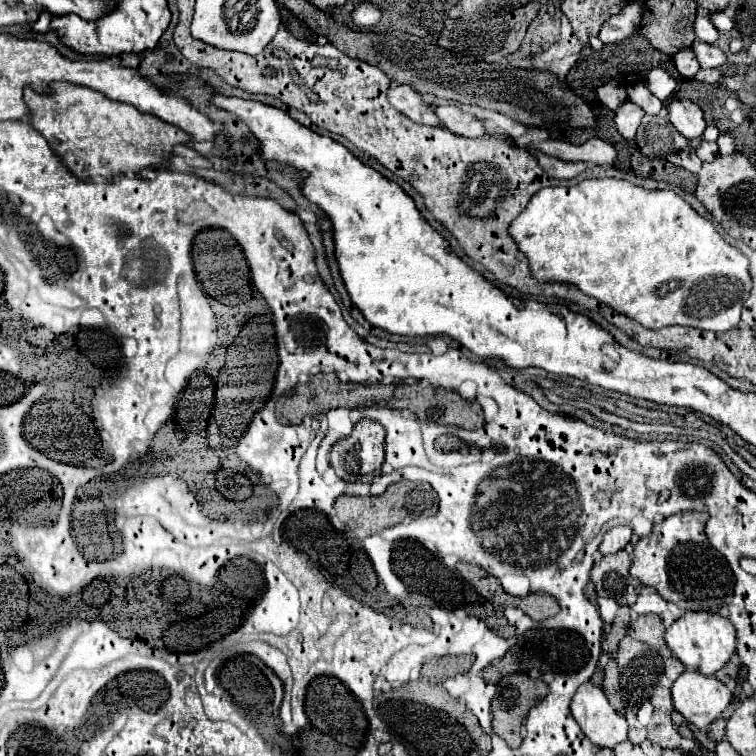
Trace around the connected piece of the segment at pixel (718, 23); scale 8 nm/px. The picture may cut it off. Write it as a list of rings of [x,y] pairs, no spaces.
[[[720,12],[720,14],[708,14],[710,20],[714,22],[714,26],[718,28],[718,32],[722,34],[730,34],[730,30],[734,28],[734,18],[728,12]]]

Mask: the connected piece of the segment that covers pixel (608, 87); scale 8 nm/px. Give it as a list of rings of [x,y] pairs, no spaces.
[[[606,82],[600,88],[596,88],[596,98],[602,106],[616,110],[626,100],[626,90],[618,82]]]

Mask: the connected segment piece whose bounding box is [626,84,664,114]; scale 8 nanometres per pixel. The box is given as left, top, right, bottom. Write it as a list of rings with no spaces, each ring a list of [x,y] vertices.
[[[634,84],[634,86],[628,86],[626,90],[630,100],[636,102],[646,114],[660,114],[660,110],[664,108],[664,104],[644,84]]]

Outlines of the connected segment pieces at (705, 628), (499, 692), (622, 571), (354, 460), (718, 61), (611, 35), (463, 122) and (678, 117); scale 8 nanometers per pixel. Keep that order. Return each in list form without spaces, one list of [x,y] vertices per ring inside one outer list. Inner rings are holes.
[[[686,612],[666,630],[666,642],[674,656],[684,662],[686,670],[714,676],[736,652],[736,630],[728,618],[716,612]]]
[[[510,674],[498,682],[492,700],[492,728],[510,748],[520,746],[522,722],[528,716],[528,710],[546,694],[548,684],[540,678],[530,678],[528,674]]]
[[[626,550],[602,556],[602,560],[594,564],[590,574],[598,596],[608,596],[614,598],[618,604],[632,606],[638,598],[640,582],[630,576],[630,564],[632,558]]]
[[[360,420],[348,438],[332,446],[330,464],[346,482],[372,484],[384,464],[384,428],[374,420]]]
[[[694,40],[692,50],[694,50],[696,58],[698,58],[700,68],[718,68],[718,66],[722,66],[726,62],[726,54],[714,44]]]
[[[628,2],[624,6],[624,10],[620,10],[620,14],[616,14],[608,22],[604,22],[598,38],[604,44],[614,44],[614,42],[628,38],[639,28],[642,15],[643,6],[640,6],[638,2]]]
[[[438,106],[436,116],[442,120],[444,128],[448,128],[450,132],[454,132],[458,136],[480,138],[486,134],[482,120],[476,118],[474,114],[462,112],[458,106]]]
[[[670,100],[666,104],[668,108],[668,118],[672,122],[672,126],[688,140],[692,138],[698,138],[704,128],[706,128],[706,122],[704,122],[704,116],[702,116],[702,110],[698,104],[690,102],[690,100]]]

